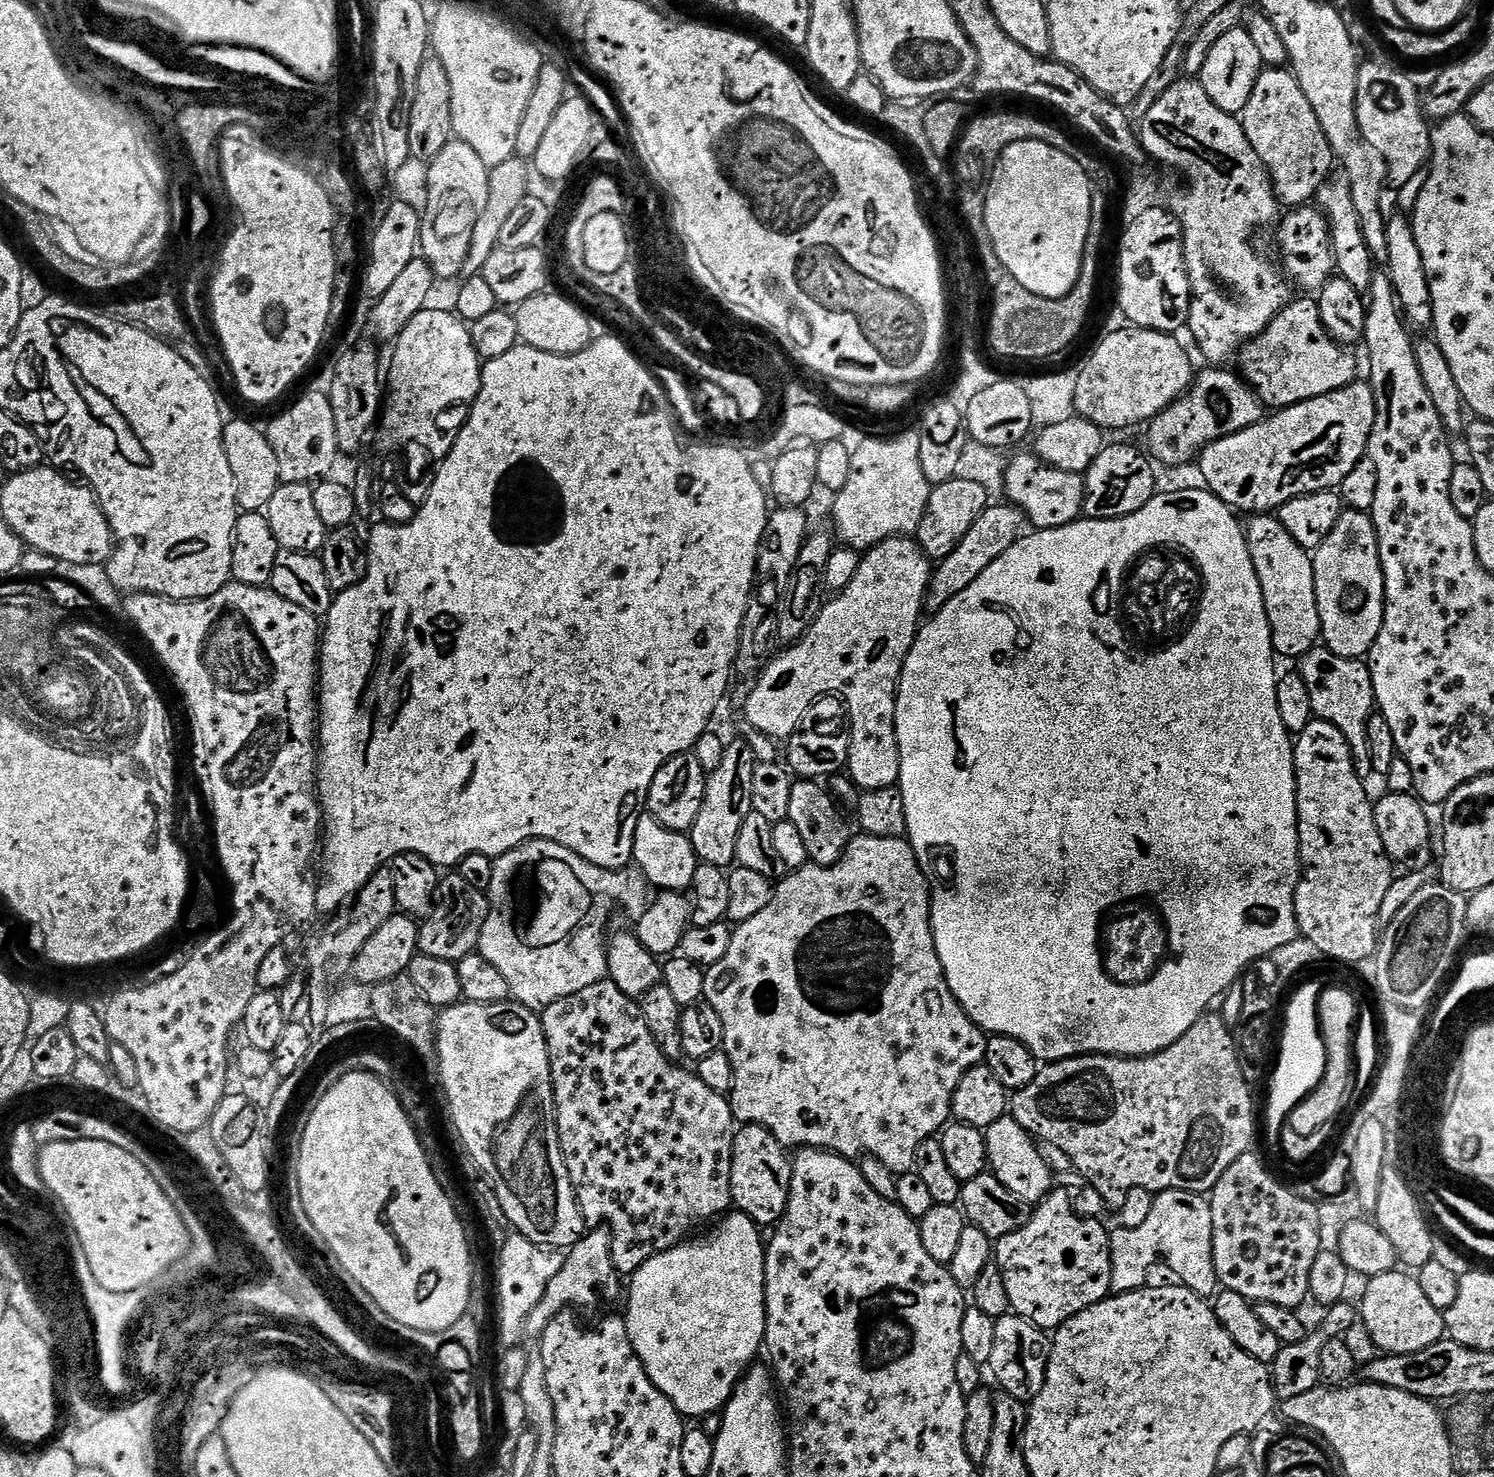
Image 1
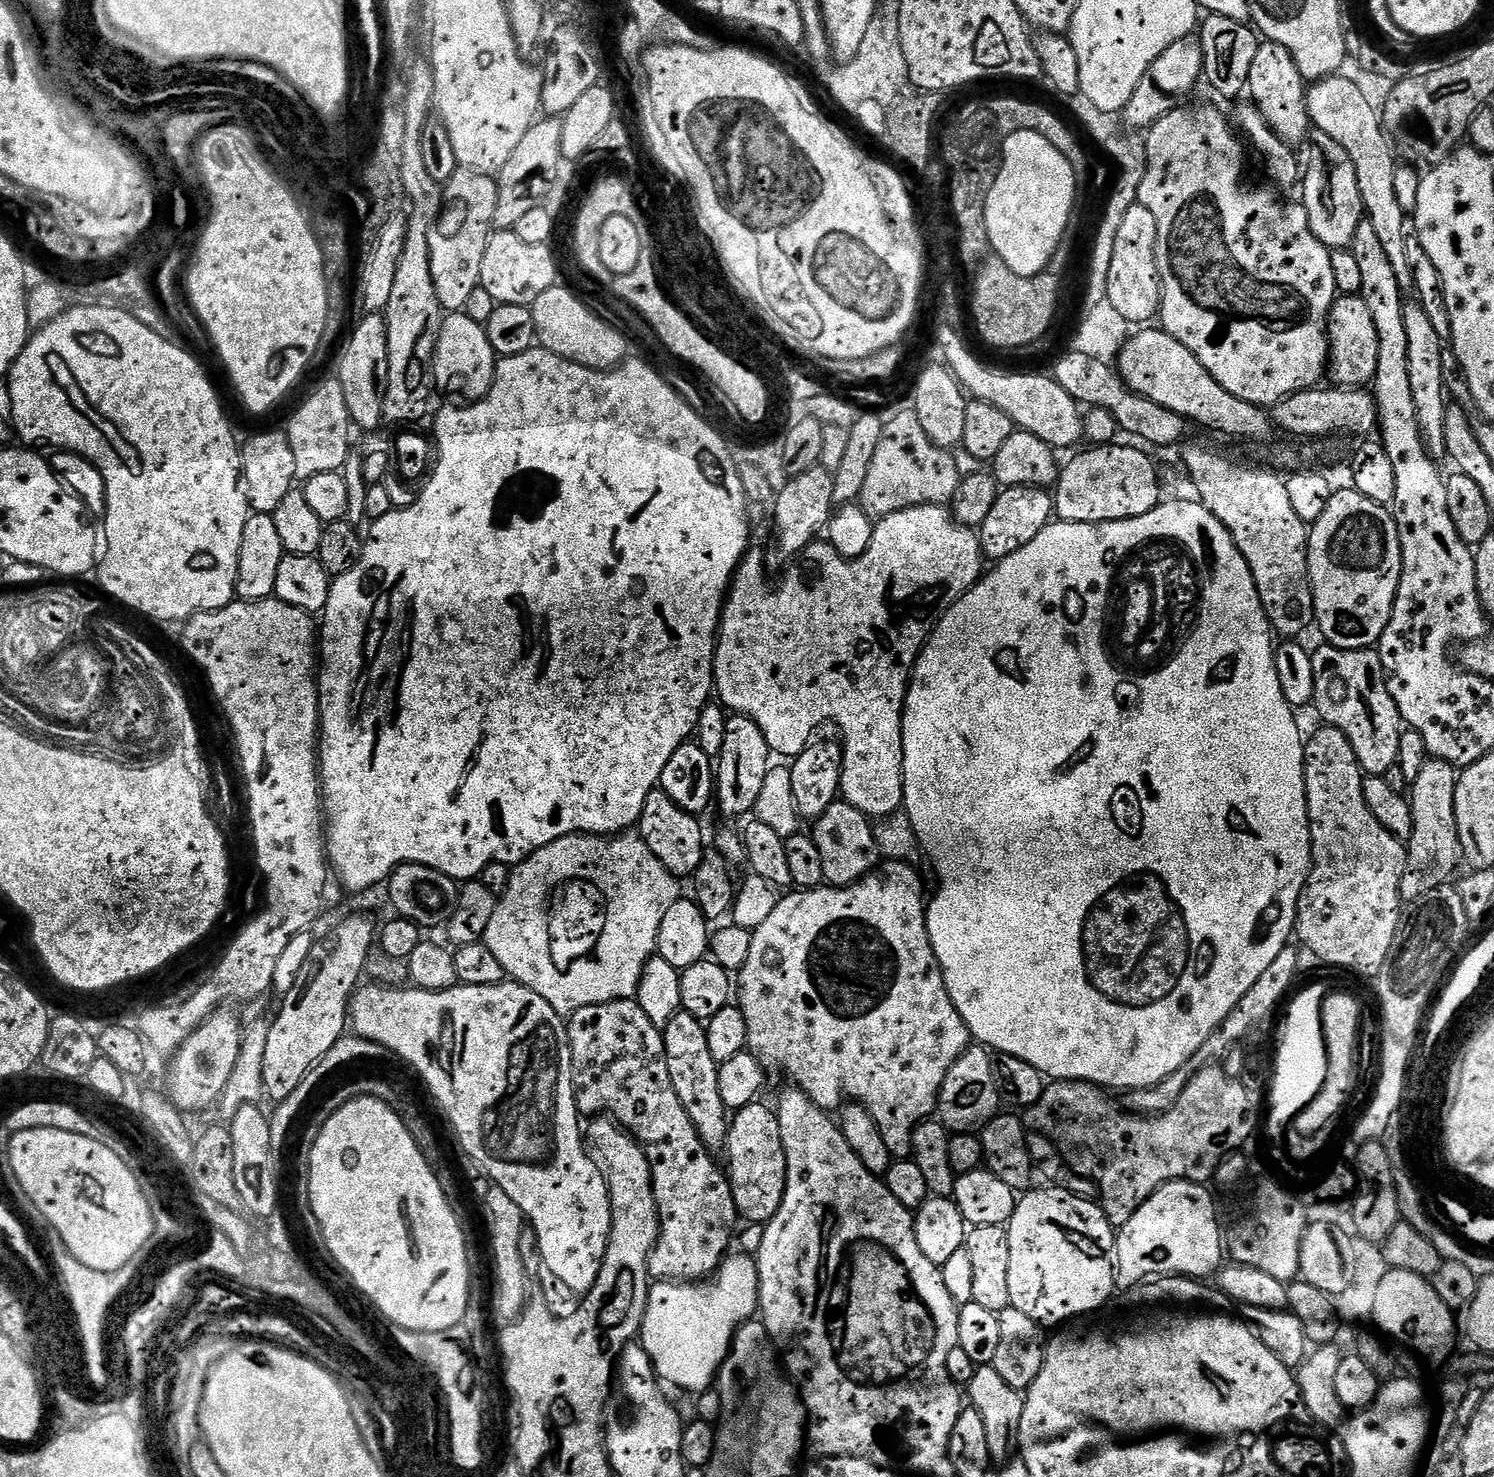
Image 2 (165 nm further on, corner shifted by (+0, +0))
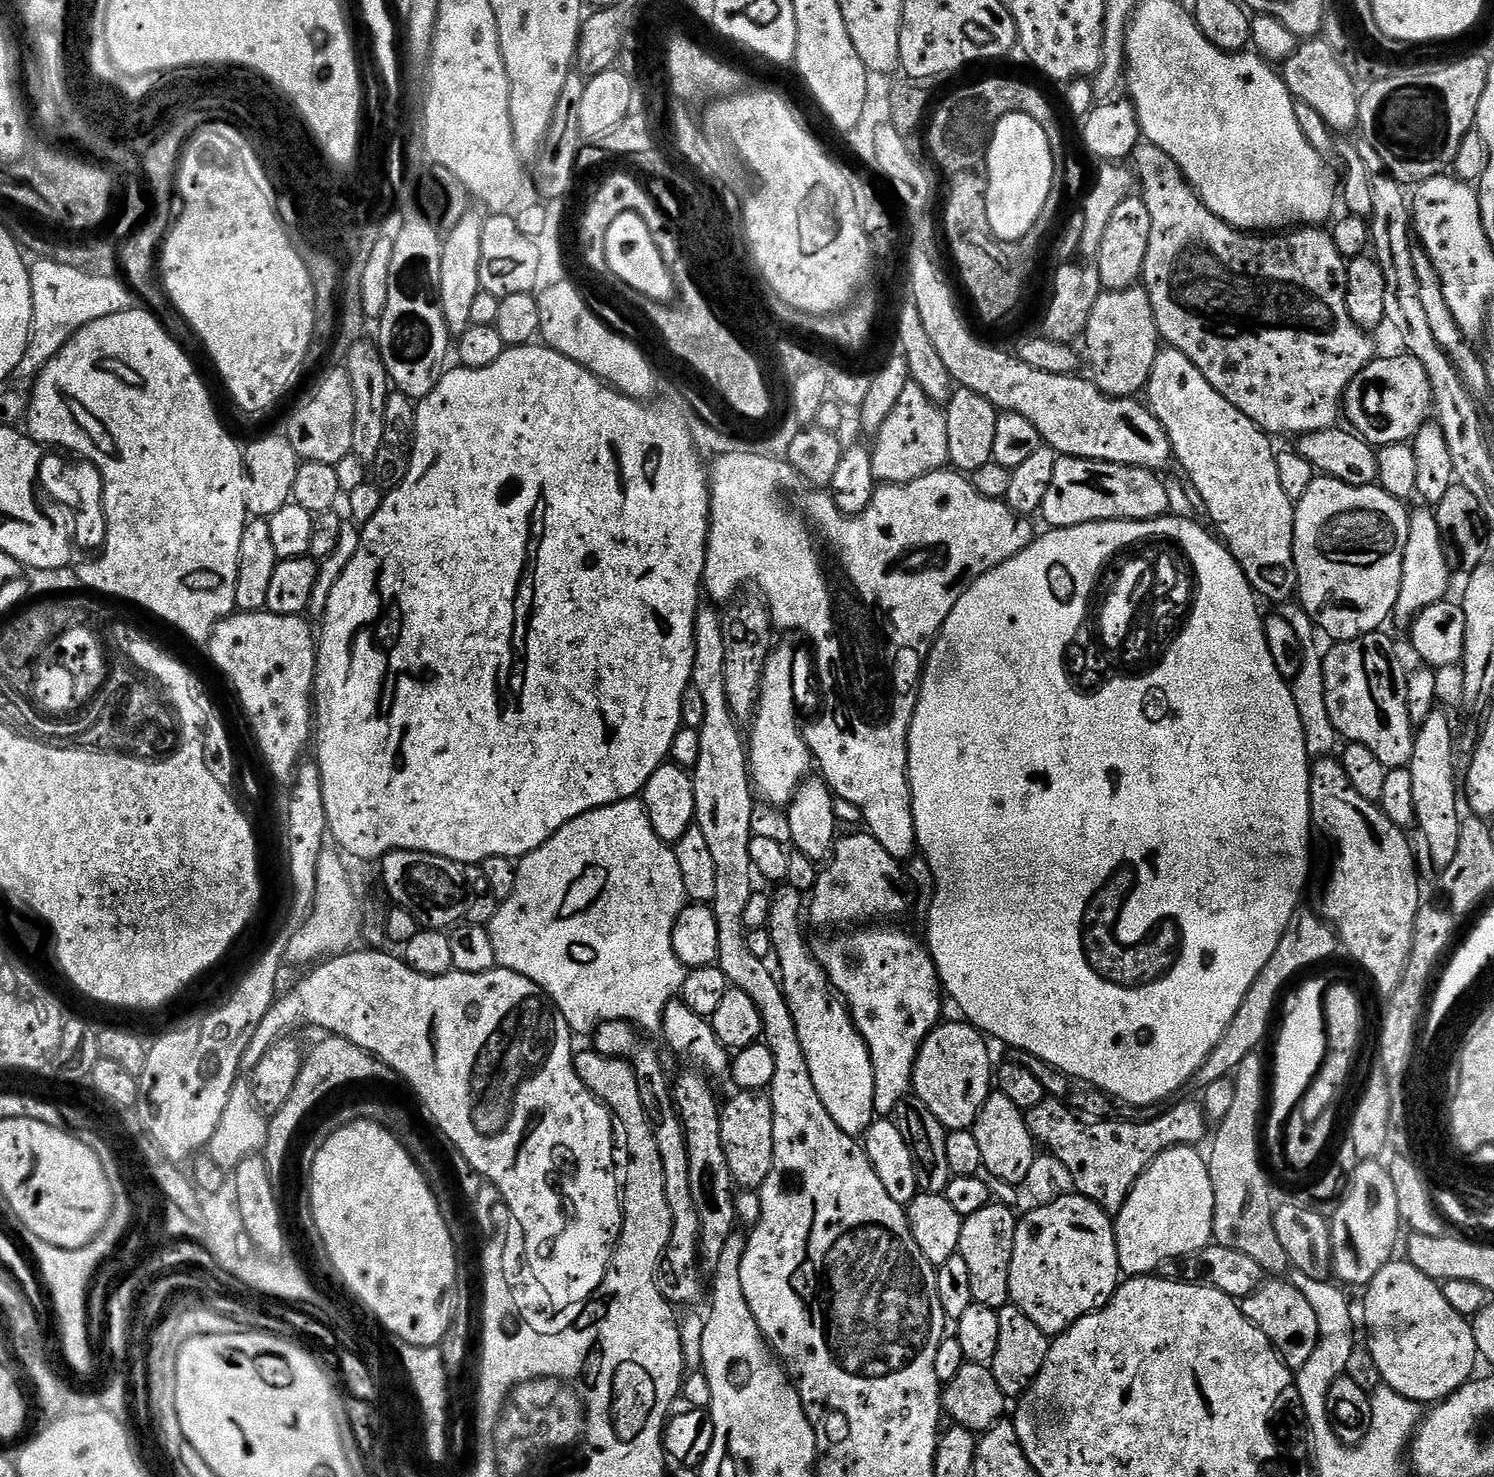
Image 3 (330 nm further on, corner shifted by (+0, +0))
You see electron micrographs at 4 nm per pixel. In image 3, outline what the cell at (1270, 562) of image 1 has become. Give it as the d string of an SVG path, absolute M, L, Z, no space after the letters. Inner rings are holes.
M1164 346L1157 352L1148 379L1146 403L1158 422L1162 422L1172 443L1175 461L1178 464L1180 462L1188 475L1186 480L1191 491L1198 497L1202 508L1204 503L1204 508L1212 519L1211 527L1218 533L1219 539L1228 545L1232 557L1242 566L1253 592L1257 597L1264 599L1265 596L1266 599L1273 600L1276 606L1291 601L1298 592L1292 549L1296 510L1286 490L1282 490L1282 481L1278 478L1277 449L1272 448L1273 441L1268 433L1263 432L1250 418L1246 418L1238 406L1222 398L1222 394L1218 394L1218 390L1206 382L1206 374L1202 374L1202 370L1198 370L1198 366L1194 366L1194 362L1190 362L1190 358L1186 358L1186 354L1177 348Z

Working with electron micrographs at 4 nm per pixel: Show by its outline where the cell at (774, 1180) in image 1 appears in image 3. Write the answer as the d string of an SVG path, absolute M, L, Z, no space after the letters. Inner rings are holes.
M760 1092L735 1093L737 1096L723 1105L721 1118L722 1149L725 1151L733 1181L742 1189L759 1190L766 1182L774 1162L774 1110L771 1099Z

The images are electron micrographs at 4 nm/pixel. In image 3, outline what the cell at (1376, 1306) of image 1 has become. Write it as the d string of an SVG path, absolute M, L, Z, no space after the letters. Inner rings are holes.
M1404 1258L1389 1260L1367 1284L1364 1296L1364 1324L1368 1327L1367 1347L1374 1362L1378 1362L1380 1379L1387 1387L1421 1406L1432 1406L1455 1394L1473 1379L1478 1365L1478 1353L1471 1323L1450 1302L1446 1302L1444 1289Z

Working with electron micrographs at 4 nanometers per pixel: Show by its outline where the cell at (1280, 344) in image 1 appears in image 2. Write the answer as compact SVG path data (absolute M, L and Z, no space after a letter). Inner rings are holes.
M1340 294L1328 315L1328 367L1331 383L1341 388L1363 388L1376 379L1378 370L1378 330L1370 318L1370 306L1359 294Z

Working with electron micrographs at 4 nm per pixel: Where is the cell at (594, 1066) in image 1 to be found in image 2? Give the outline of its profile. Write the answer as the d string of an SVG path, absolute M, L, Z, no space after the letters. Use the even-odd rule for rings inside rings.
M635 999L630 1000L611 1000L610 1002L606 1002L605 1004L594 1004L592 1006L582 1006L574 1010L568 1017L568 1036L566 1032L566 1052L572 1055L572 1084L574 1087L577 1088L577 1092L574 1092L574 1099L576 1101L577 1109L581 1113L584 1112L596 1112L592 1114L607 1114L619 1127L623 1128L625 1132L628 1133L629 1136L632 1137L633 1140L636 1141L637 1144L640 1145L641 1148L644 1150L644 1156L648 1160L649 1170L652 1172L652 1194L654 1198L654 1202L656 1203L656 1217L660 1220L660 1231L656 1235L656 1242L653 1244L650 1251L647 1254L647 1265L646 1265L646 1272L647 1275L650 1274L653 1277L651 1278L653 1281L656 1282L695 1282L698 1280L703 1280L705 1277L709 1275L715 1269L716 1265L720 1263L720 1261L724 1258L725 1254L729 1251L728 1248L728 1239L731 1238L732 1232L731 1228L738 1224L738 1213L736 1210L736 1203L734 1202L734 1198L732 1197L732 1187L728 1184L728 1177L726 1175L725 1169L723 1167L720 1168L716 1165L717 1157L713 1155L712 1152L708 1150L706 1145L703 1144L702 1138L698 1134L698 1130L695 1129L694 1124L692 1124L690 1118L687 1117L686 1112L682 1108L682 1102L678 1100L677 1094L674 1092L674 1088L670 1082L670 1076L667 1074L666 1070L666 1062L664 1061L664 1048L663 1048L663 1038L661 1036L661 1029L658 1027L657 1024L654 1022L650 1022L650 1018L646 1018L646 1010L642 1010L642 1006L636 1003Z

